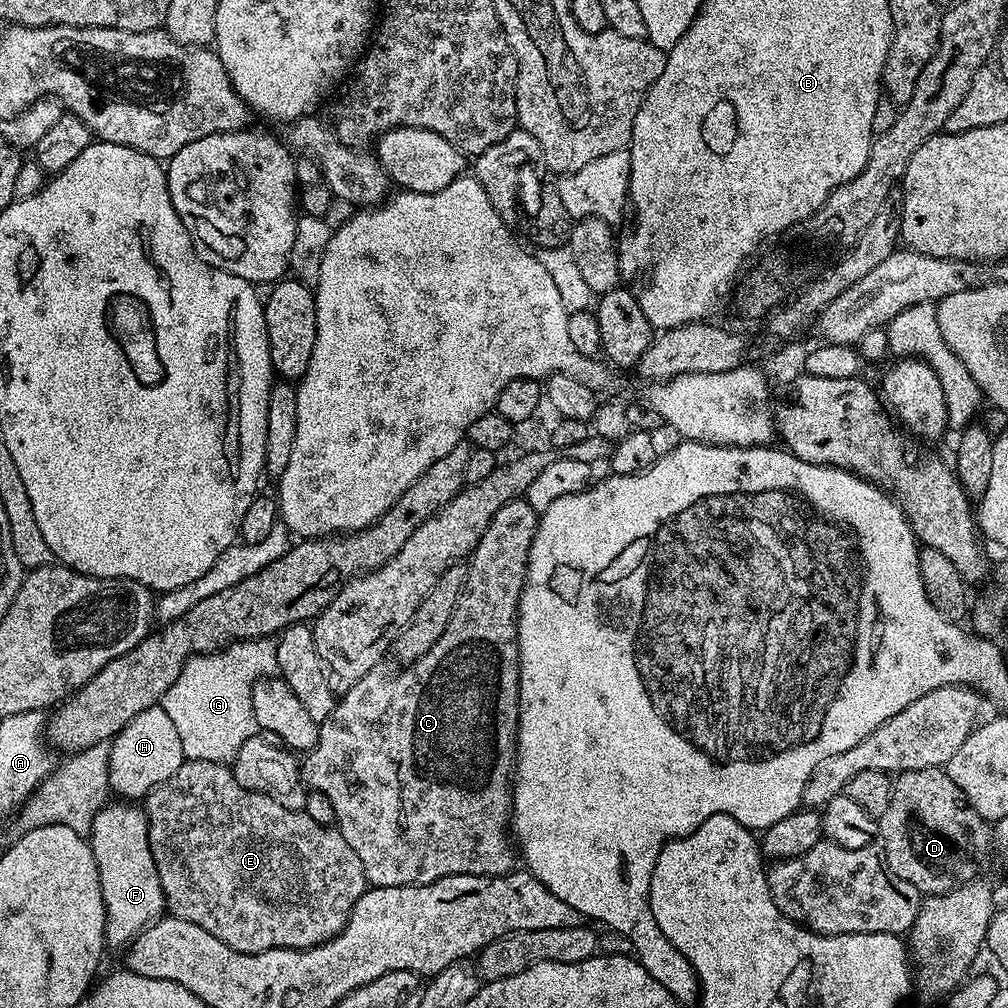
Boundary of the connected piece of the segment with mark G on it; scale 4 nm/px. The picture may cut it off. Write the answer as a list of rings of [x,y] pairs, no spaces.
[[[272,638],[238,640],[219,652],[189,655],[162,701],[182,741],[184,759],[219,764],[235,760],[242,742],[258,732],[252,685],[276,675],[276,640]]]

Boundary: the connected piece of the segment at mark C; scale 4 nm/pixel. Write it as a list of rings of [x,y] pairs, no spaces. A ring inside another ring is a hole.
[[[519,498],[512,500],[498,510],[494,514],[494,518],[490,518],[490,526],[486,526],[486,530],[482,534],[482,538],[478,542],[478,546],[468,557],[466,567],[466,582],[462,586],[462,590],[458,594],[458,602],[454,606],[454,614],[450,614],[450,622],[446,622],[446,630],[442,630],[442,638],[438,638],[438,642],[434,642],[434,646],[430,646],[430,650],[426,654],[422,654],[414,661],[413,664],[401,667],[401,672],[380,672],[379,667],[374,667],[367,672],[360,680],[351,681],[347,685],[348,693],[341,695],[337,699],[334,710],[330,710],[330,714],[326,719],[319,721],[320,733],[318,734],[318,742],[311,750],[306,753],[302,760],[302,780],[305,785],[313,792],[321,792],[330,798],[330,806],[334,806],[334,814],[336,815],[335,827],[342,834],[342,838],[346,838],[346,842],[350,842],[350,850],[354,850],[354,854],[358,854],[358,862],[362,862],[362,870],[364,871],[364,879],[373,888],[389,888],[390,886],[410,886],[411,884],[432,884],[435,880],[441,880],[447,876],[457,876],[458,874],[470,874],[471,876],[505,876],[507,872],[513,871],[518,864],[518,852],[514,847],[513,837],[510,835],[510,817],[512,815],[512,777],[516,766],[516,727],[518,726],[518,710],[520,709],[520,647],[518,646],[518,626],[516,625],[516,615],[518,614],[518,606],[520,605],[520,595],[522,594],[522,586],[526,580],[526,570],[528,569],[528,559],[530,558],[530,546],[534,542],[534,534],[536,533],[536,522],[538,514],[528,504],[527,499]]]

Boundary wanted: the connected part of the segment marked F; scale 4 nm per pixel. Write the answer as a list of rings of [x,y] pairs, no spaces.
[[[108,802],[100,808],[93,818],[90,833],[90,843],[94,862],[98,862],[98,878],[102,882],[102,902],[106,910],[106,926],[104,927],[104,942],[109,949],[120,948],[131,944],[132,939],[143,928],[147,928],[161,916],[165,915],[166,905],[162,894],[162,882],[158,882],[158,870],[154,866],[154,858],[150,854],[148,841],[148,818],[143,807],[132,802]]]

